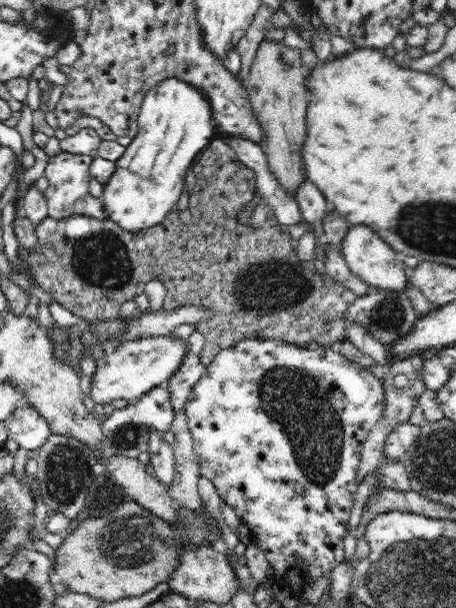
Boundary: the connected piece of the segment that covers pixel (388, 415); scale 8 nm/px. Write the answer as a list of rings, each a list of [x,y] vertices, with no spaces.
[[[422,355],[397,358],[391,360],[387,366],[386,374],[381,379],[384,382],[384,411],[381,419],[371,428],[367,439],[364,441],[363,451],[361,452],[361,463],[357,471],[357,481],[364,478],[365,475],[371,474],[375,467],[383,463],[383,452],[386,437],[401,423],[405,423],[411,415],[417,400],[425,389],[424,380],[422,379],[423,371]]]

